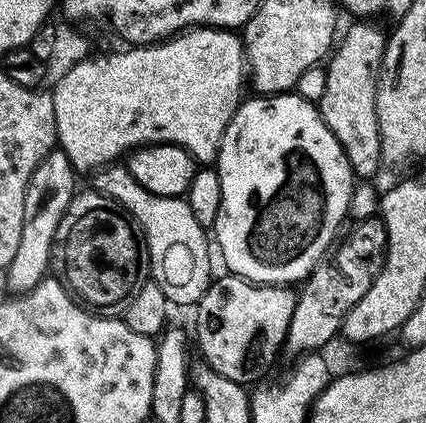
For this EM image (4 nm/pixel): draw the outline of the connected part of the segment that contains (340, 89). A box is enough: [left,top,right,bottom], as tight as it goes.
[317,19,388,179]

